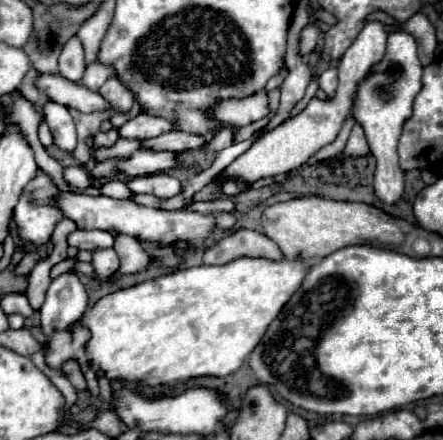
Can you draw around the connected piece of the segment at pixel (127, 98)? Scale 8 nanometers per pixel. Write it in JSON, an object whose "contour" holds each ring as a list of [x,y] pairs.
{"contour":[[[108,78],[98,92],[108,102],[108,110],[112,110],[116,114],[126,114],[132,110],[134,96],[118,78]]]}

